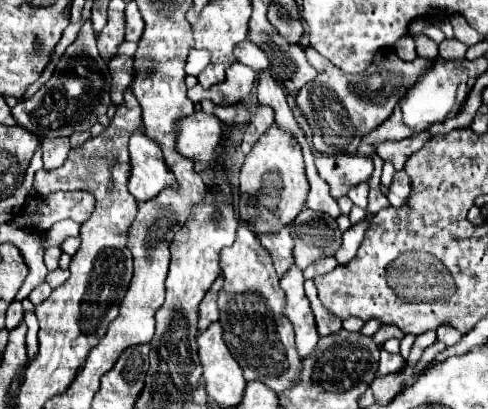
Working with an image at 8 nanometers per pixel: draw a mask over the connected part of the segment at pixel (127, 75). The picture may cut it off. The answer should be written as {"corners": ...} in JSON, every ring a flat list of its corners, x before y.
{"corners":[[123,42,119,46,119,54,111,60,111,100,115,106,123,102,123,94,131,84,131,68,133,68,133,50,137,50,135,42]]}

